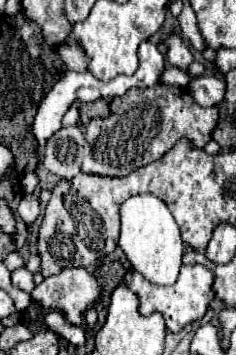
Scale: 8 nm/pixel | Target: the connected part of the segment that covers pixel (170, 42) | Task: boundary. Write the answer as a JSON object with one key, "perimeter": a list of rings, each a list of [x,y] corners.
{"perimeter":[[[171,32],[169,36],[163,38],[163,44],[167,48],[167,60],[171,66],[185,70],[193,62],[193,52],[191,52],[189,44],[179,34]]]}

